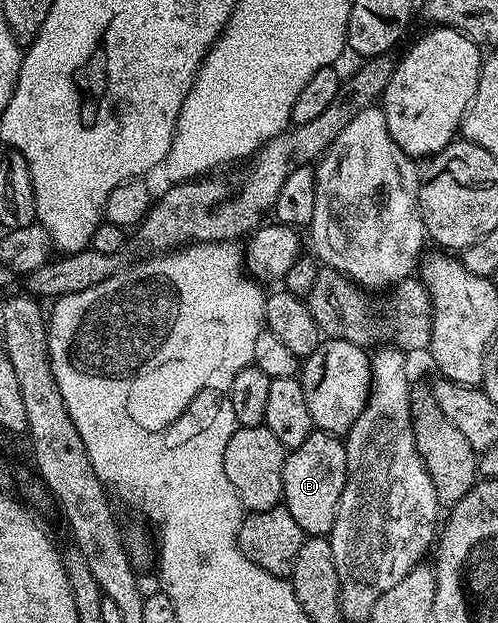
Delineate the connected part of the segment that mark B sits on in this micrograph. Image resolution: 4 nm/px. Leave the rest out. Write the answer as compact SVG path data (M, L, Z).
M313 429L310 436L306 436L303 444L298 448L287 451L282 468L282 484L284 485L284 497L282 505L288 509L290 516L298 523L298 528L304 530L308 536L331 535L336 517L338 516L338 500L342 500L342 488L346 484L348 475L348 457L344 442L337 435L325 434L324 431Z

